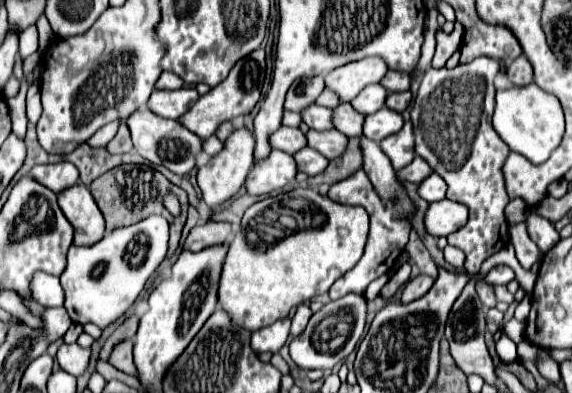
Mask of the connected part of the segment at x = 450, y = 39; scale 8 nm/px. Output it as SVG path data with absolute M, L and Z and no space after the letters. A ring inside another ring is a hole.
M455 22L455 30L450 34L446 34L442 30L437 32L435 56L433 56L433 66L435 68L445 66L447 60L451 58L451 54L455 50L459 50L461 38L463 38L463 26L459 22Z

